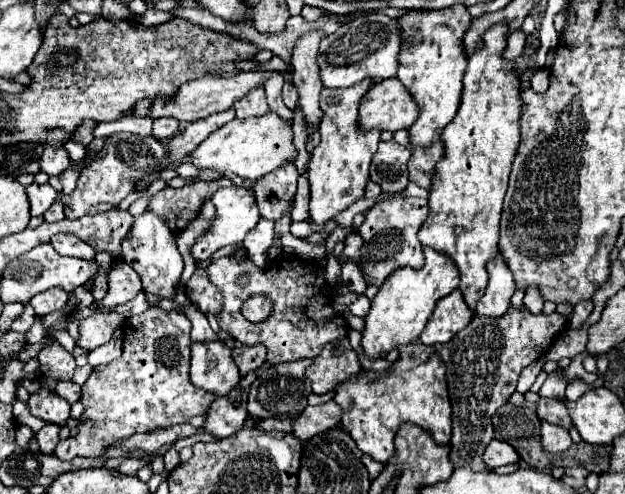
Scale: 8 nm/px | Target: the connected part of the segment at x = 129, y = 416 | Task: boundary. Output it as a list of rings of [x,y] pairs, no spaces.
[[[150,306],[144,314],[130,316],[124,322],[124,352],[118,360],[96,366],[82,384],[82,396],[94,396],[94,432],[80,426],[78,434],[60,440],[56,456],[72,460],[76,456],[100,456],[118,440],[138,432],[156,432],[174,424],[190,422],[190,418],[206,414],[214,394],[196,388],[190,382],[190,320],[180,310],[162,310]]]

